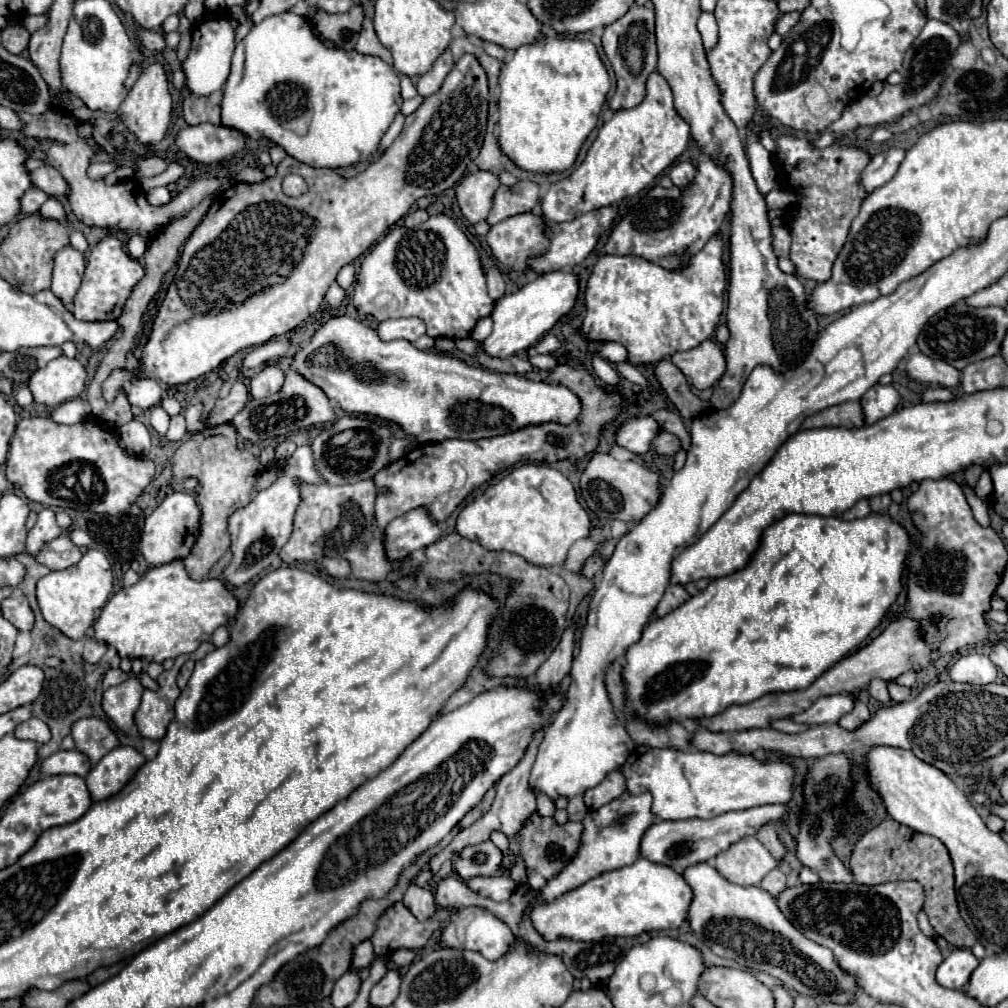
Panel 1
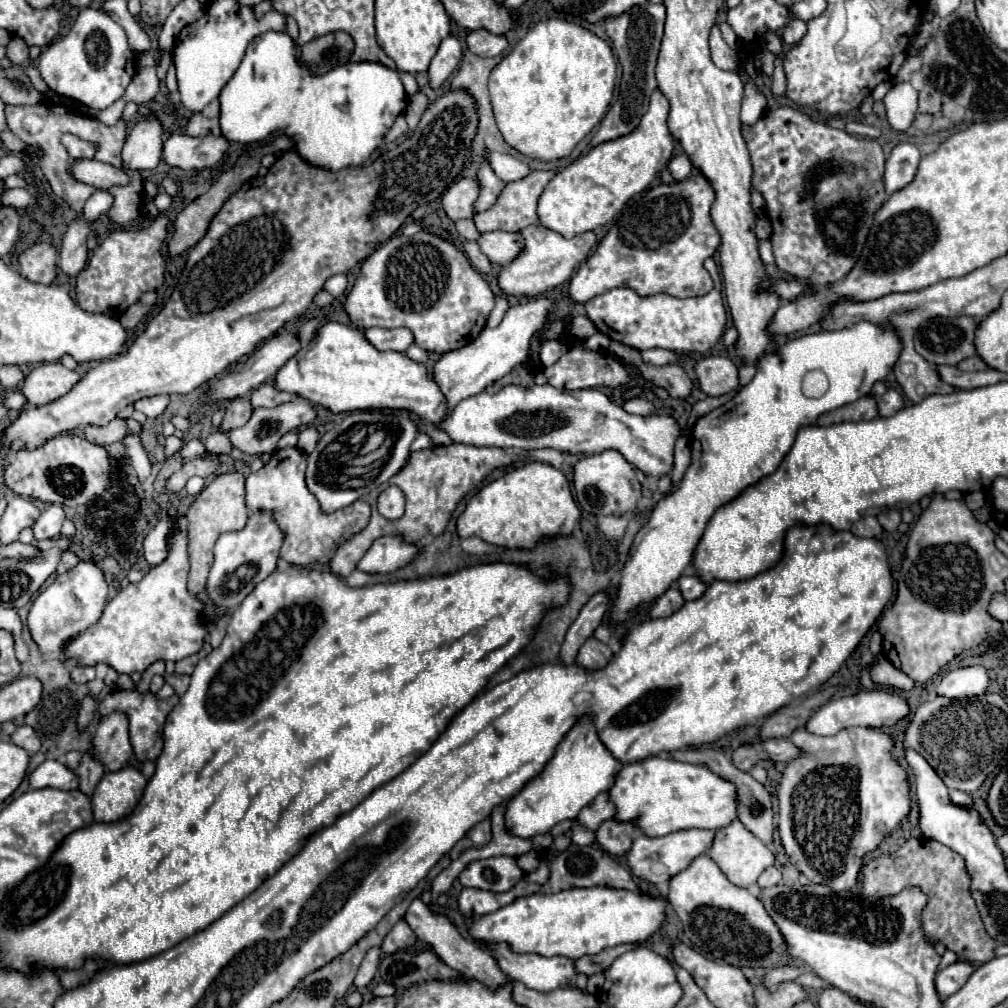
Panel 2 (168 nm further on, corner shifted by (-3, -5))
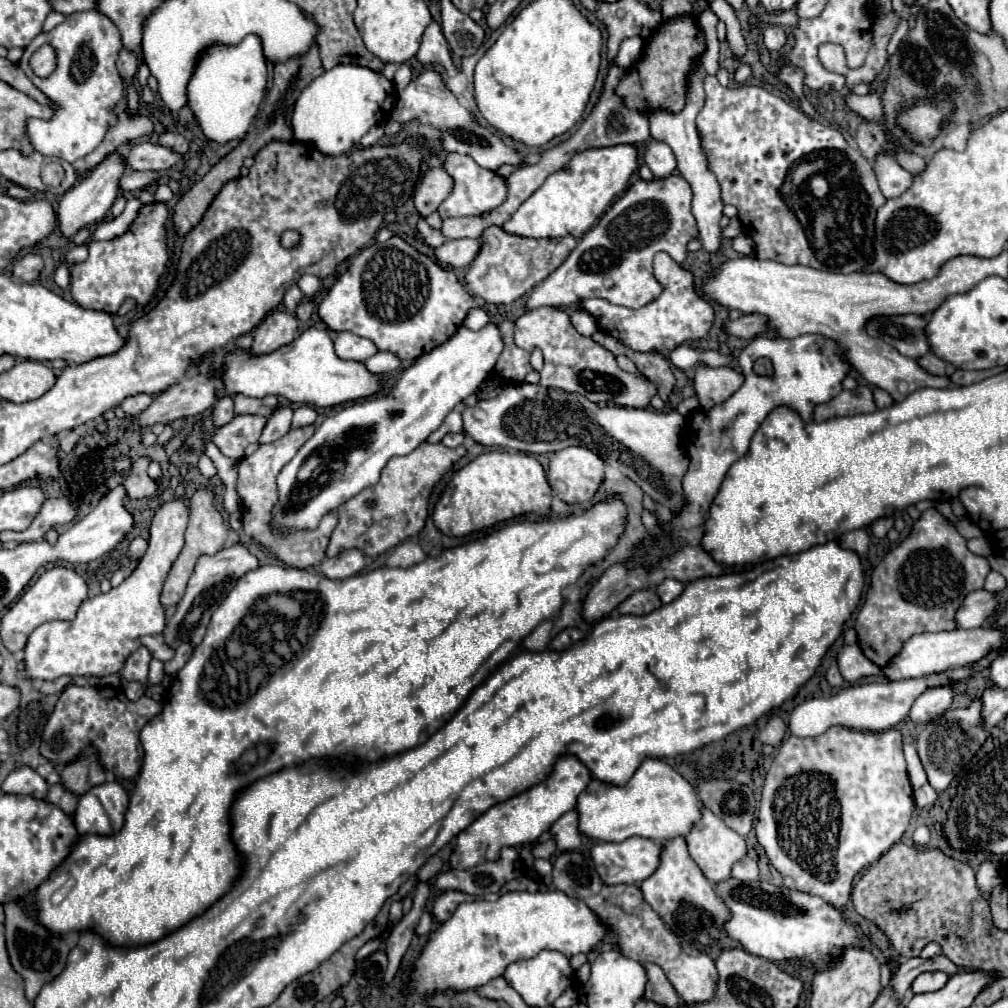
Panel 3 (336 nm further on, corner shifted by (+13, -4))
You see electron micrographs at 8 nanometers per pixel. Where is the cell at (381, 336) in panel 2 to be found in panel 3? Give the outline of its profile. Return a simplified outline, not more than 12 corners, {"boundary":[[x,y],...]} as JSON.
{"boundary":[[352,332],[334,336],[338,358],[364,362],[378,352],[374,342]]}

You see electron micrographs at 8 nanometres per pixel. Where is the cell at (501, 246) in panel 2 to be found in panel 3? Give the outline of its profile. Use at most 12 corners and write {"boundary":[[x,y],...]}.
{"boundary":[[472,238],[448,240],[434,256],[448,268],[466,268],[480,250]]}

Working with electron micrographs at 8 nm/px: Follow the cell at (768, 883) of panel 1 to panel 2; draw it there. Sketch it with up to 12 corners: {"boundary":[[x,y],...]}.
{"boundary":[[776,867],[768,869],[758,879],[758,889],[774,887],[782,881]]}

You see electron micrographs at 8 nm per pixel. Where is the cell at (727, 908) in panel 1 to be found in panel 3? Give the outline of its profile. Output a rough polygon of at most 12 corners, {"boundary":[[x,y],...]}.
{"boundary":[[682,836],[662,846],[644,900],[694,946],[724,936],[730,910]]}

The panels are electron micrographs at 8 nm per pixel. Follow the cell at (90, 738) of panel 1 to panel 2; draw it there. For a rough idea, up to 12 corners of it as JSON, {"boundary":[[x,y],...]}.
{"boundary":[[84,753],[76,773],[78,789],[92,795],[104,775],[104,763]]}

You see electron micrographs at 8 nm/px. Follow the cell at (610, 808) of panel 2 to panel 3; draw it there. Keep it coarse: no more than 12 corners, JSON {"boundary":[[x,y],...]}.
{"boundary":[[570,810],[550,828],[560,852],[580,848],[578,814]]}

